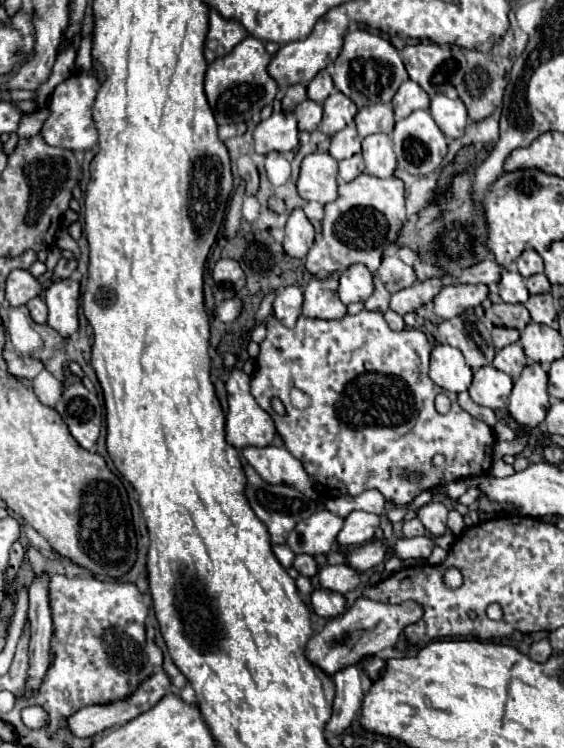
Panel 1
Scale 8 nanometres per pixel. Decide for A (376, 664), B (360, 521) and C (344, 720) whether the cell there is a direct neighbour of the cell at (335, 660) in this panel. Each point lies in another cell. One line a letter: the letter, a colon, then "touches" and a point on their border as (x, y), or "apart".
A: touches (368, 657)
B: apart
C: touches (346, 667)

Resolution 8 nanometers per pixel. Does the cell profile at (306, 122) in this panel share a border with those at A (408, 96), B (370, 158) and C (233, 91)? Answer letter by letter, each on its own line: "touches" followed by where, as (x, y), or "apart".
A: apart
B: apart
C: apart

